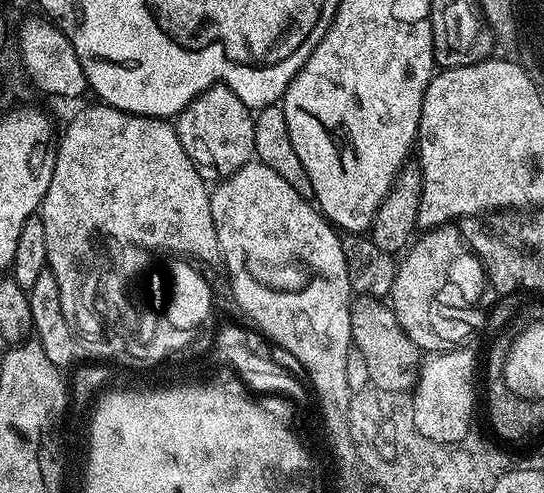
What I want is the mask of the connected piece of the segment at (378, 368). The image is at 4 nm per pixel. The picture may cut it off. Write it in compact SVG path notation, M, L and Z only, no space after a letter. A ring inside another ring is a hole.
M362 296L353 301L356 306L353 323L355 324L356 343L355 351L360 352L364 359L364 372L373 379L378 386L382 386L389 394L408 394L413 385L413 377L416 375L416 349L411 338L398 330L399 322L394 322L394 313L391 307L383 299L375 296ZM380 312L386 316L380 320Z

